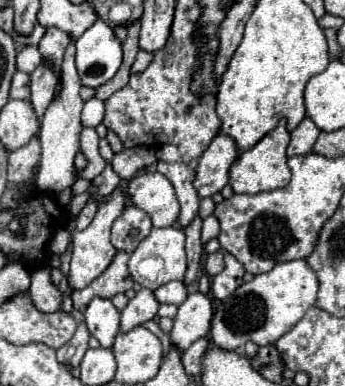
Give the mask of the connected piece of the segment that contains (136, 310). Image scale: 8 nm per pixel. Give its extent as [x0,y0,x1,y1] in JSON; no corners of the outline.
[120,289,160,333]

